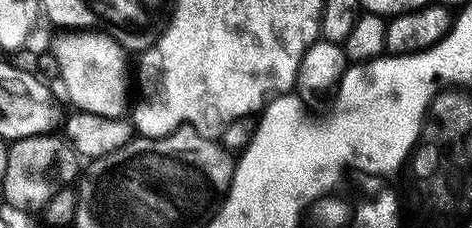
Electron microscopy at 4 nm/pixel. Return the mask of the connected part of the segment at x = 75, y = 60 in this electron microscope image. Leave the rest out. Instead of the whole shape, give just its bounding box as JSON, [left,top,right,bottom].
[55,31,131,118]

